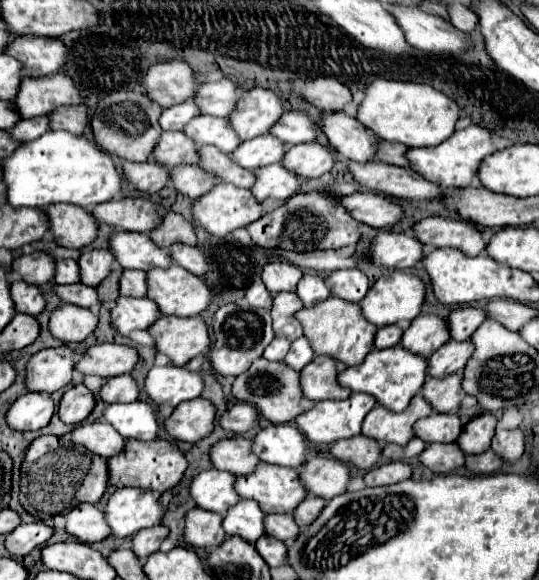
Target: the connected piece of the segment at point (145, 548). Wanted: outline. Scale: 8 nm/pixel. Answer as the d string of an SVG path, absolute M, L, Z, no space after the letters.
M162 524L152 526L152 528L144 528L132 538L132 552L138 556L138 560L146 560L150 554L158 552L160 542L166 536L168 536L168 528Z

